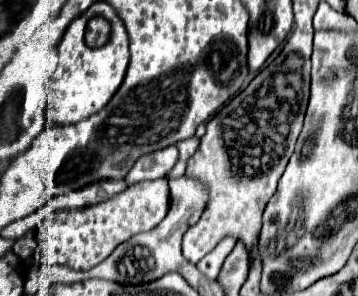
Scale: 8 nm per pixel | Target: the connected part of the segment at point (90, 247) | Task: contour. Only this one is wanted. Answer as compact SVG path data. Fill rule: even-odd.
M162 178L134 183L126 191L96 205L56 211L48 215L38 229L38 257L46 265L64 265L74 271L88 271L102 263L122 241L158 225L164 219L168 205L168 183Z

